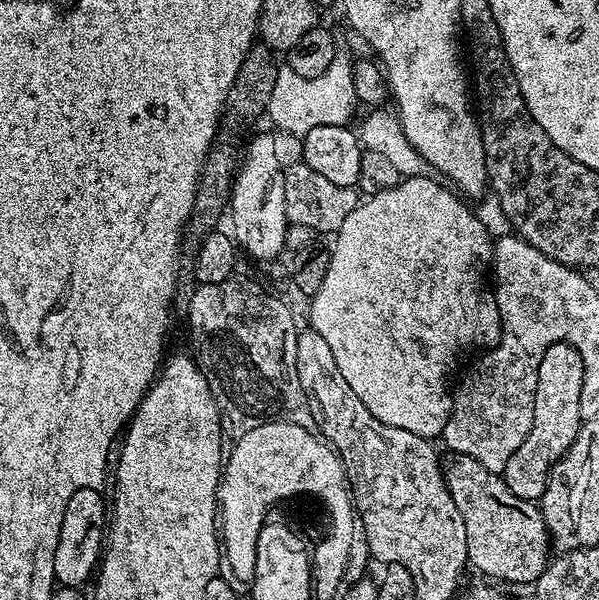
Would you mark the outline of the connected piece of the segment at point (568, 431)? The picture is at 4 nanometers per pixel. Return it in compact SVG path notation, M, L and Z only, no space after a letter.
M554 343L545 349L541 365L537 369L535 400L533 401L533 429L529 437L521 441L517 453L509 457L509 465L501 472L505 485L517 497L532 501L542 500L547 488L551 466L571 448L579 432L581 417L581 385L583 384L583 362L575 347L567 343Z

